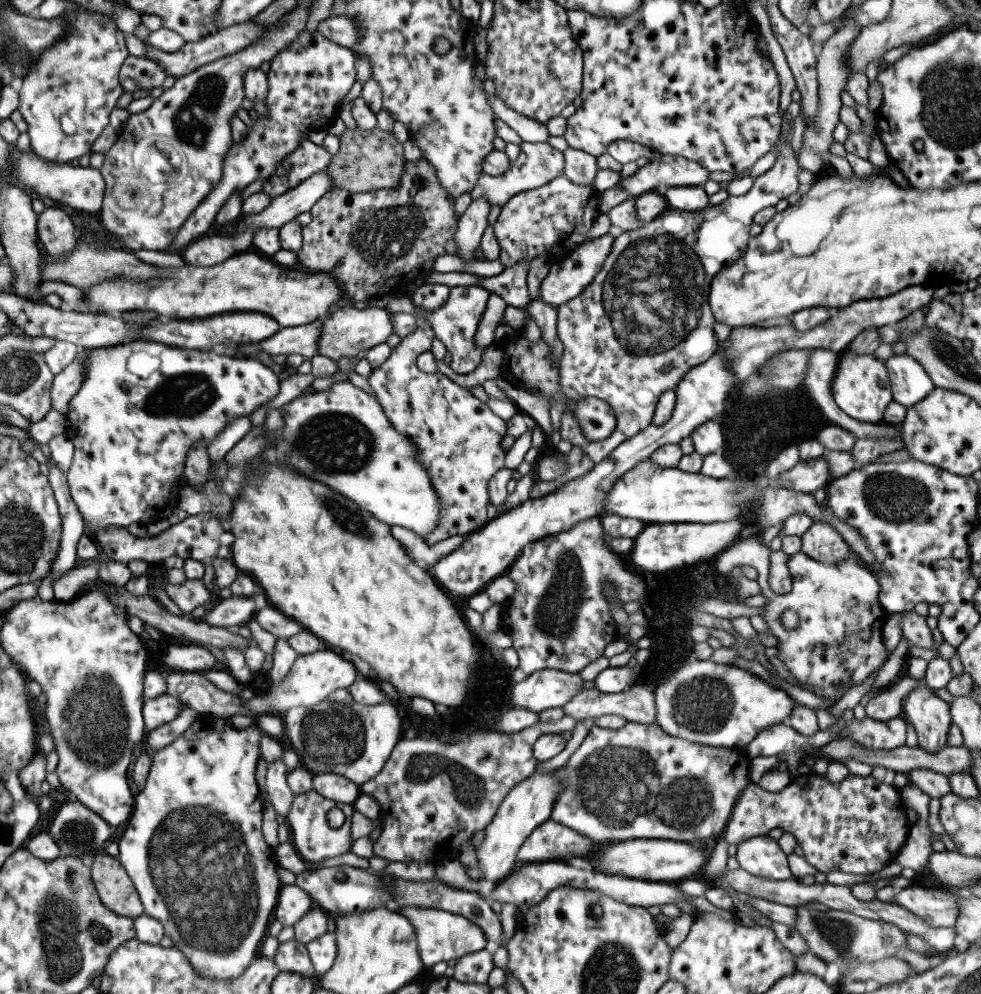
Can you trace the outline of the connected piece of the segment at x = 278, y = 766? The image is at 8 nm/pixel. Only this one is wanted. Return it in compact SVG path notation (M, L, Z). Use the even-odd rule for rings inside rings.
M282 757L267 762L266 768L265 790L269 802L277 814L285 816L294 797L293 792L286 783L288 770L282 762Z

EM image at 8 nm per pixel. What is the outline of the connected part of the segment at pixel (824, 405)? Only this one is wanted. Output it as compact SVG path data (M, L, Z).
M821 347L811 349L811 353L809 353L809 357L807 357L807 369L805 369L805 377L803 377L802 386L805 390L807 390L807 392L809 392L809 395L822 412L822 415L825 416L829 422L839 426L839 428L849 431L855 439L865 437L867 437L867 439L877 439L877 437L883 437L889 440L898 439L897 432L889 424L862 423L856 421L855 419L849 418L849 416L837 408L837 405L835 405L833 397L831 396L831 385L829 382L835 374L838 357L838 353L822 349Z

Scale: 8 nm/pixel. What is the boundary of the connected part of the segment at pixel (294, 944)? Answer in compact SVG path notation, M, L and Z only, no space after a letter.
M295 938L278 944L272 962L275 963L280 972L291 972L315 978L305 944L295 940Z

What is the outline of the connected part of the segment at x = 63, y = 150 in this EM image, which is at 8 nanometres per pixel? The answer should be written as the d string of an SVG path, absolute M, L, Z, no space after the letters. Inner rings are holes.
M81 6L75 11L68 11L61 17L66 26L66 34L51 47L32 57L28 74L18 91L17 112L27 124L27 137L30 150L43 159L55 163L69 163L73 158L81 158L91 153L92 143L101 134L108 123L108 114L114 109L117 98L124 91L118 75L128 52L123 39L123 32L115 27L110 17L87 11Z

